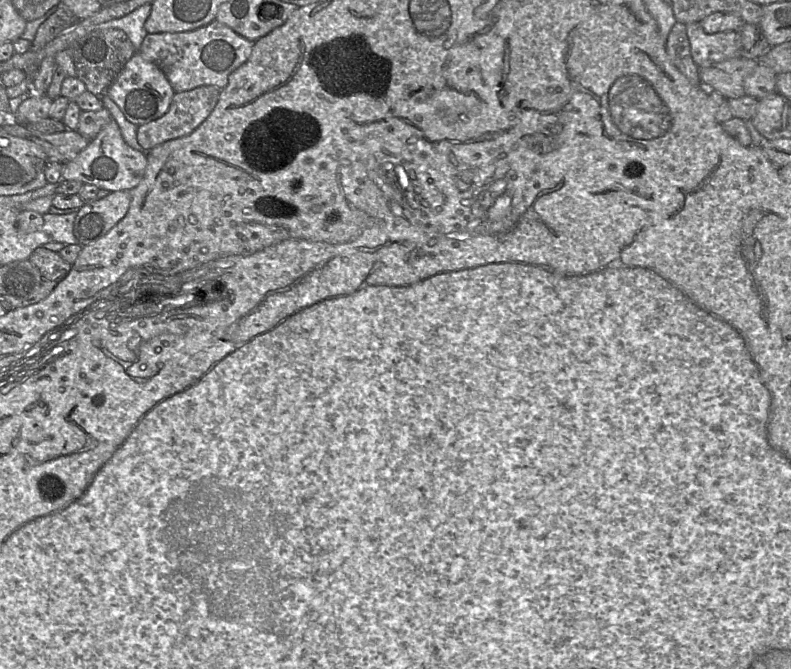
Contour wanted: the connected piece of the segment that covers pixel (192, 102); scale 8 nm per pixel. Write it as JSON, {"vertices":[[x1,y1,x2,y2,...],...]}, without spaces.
{"vertices":[[200,86,192,90,177,92,174,94,167,112,160,118,148,123,138,125,137,141,143,148,142,151,150,151,157,145,166,141,177,139,192,133,210,115,216,106,219,88,215,86]]}

